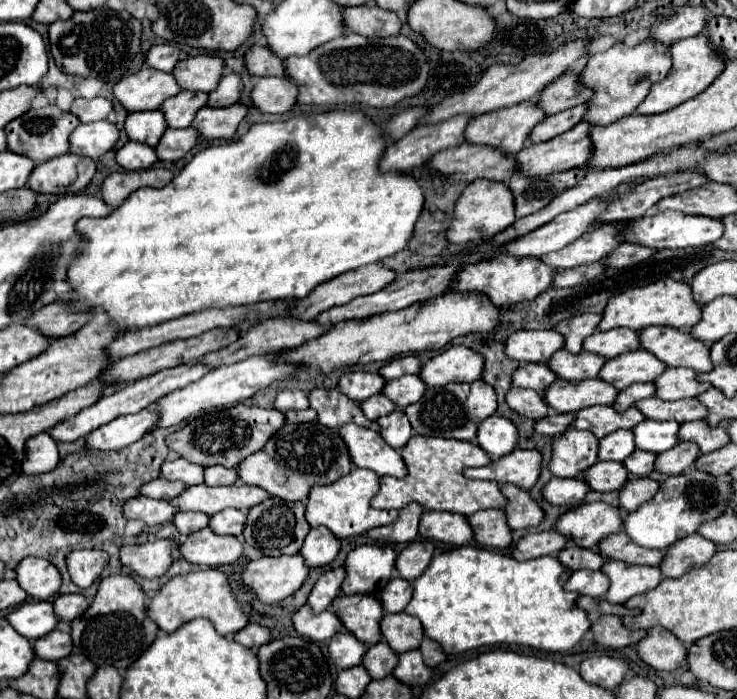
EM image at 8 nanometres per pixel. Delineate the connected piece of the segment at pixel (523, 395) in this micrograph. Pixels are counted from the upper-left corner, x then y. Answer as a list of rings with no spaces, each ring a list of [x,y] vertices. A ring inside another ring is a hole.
[[[512,387],[506,395],[506,403],[520,415],[528,417],[528,419],[542,419],[550,413],[548,405],[544,405],[544,399],[542,395],[538,395],[536,391],[530,391],[530,389],[518,389],[518,387]]]

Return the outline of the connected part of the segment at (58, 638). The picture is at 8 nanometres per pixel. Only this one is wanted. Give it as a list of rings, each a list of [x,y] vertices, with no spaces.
[[[50,631],[48,635],[34,641],[36,657],[46,661],[60,661],[72,653],[72,637],[68,631]]]

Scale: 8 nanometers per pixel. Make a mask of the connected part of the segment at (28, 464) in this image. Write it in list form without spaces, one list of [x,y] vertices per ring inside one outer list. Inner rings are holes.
[[[38,433],[26,441],[26,455],[22,463],[22,473],[40,475],[56,469],[60,457],[56,441],[48,433]]]

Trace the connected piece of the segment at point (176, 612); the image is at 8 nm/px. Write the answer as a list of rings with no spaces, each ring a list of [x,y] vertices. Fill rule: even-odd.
[[[204,569],[204,571],[194,571],[184,577],[174,577],[170,579],[162,591],[150,599],[148,603],[148,617],[166,633],[176,631],[180,625],[196,619],[196,617],[206,617],[216,625],[216,631],[222,635],[234,635],[240,629],[246,627],[248,617],[244,615],[242,607],[234,599],[234,593],[230,589],[228,577],[218,571],[218,569]]]

